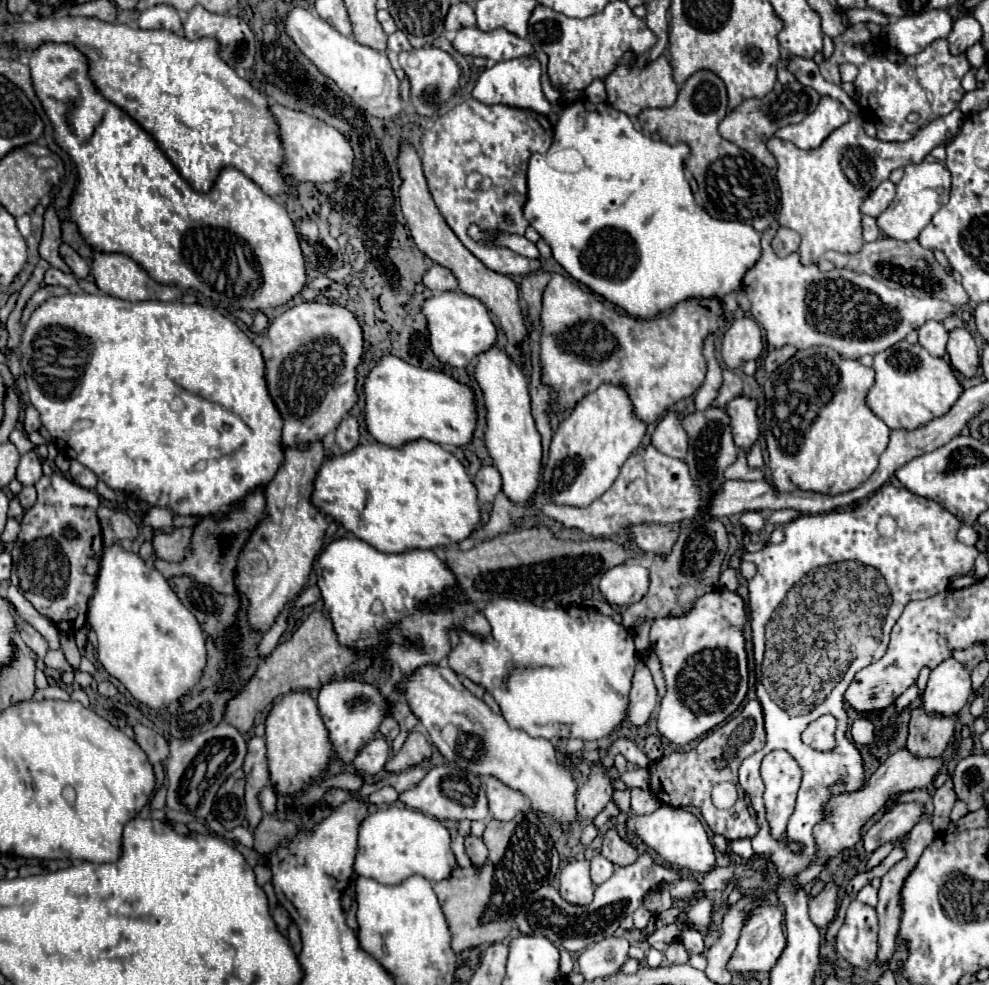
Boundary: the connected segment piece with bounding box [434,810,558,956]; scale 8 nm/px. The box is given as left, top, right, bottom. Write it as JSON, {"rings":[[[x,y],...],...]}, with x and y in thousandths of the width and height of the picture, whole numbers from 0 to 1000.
{"rings":[[[538,822],[524,824],[514,835],[495,832],[489,843],[489,857],[495,867],[487,885],[479,881],[459,883],[455,891],[439,897],[439,906],[457,946],[457,964],[463,971],[489,956],[510,954],[532,910],[550,895],[560,895],[564,887],[564,865],[548,830]]]}

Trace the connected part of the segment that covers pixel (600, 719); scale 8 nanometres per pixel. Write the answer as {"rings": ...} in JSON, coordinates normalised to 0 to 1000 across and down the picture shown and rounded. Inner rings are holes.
{"rings":[[[493,609],[485,623],[497,638],[497,652],[475,644],[469,638],[459,638],[463,648],[453,664],[453,676],[461,684],[469,684],[479,694],[487,696],[504,713],[508,727],[516,739],[526,739],[544,749],[586,749],[607,751],[621,743],[633,729],[639,684],[643,678],[643,658],[639,644],[623,634],[617,625],[601,617],[548,617],[524,609]]]}

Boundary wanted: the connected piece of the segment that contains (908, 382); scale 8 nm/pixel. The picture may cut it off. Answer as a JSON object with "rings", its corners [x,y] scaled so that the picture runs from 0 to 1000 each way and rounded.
{"rings":[[[916,345],[908,347],[906,351],[886,359],[882,372],[886,388],[878,396],[876,410],[898,430],[898,435],[928,435],[942,424],[957,420],[973,400],[973,392],[961,370],[954,363],[938,359],[930,349],[918,349]]]}

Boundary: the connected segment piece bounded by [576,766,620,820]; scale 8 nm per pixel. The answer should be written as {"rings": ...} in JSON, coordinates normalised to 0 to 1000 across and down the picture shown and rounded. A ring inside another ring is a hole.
{"rings":[[[599,778],[595,794],[582,806],[584,832],[588,832],[588,830],[601,830],[605,824],[609,824],[613,820],[613,816],[619,810],[617,792],[625,790],[625,788],[627,786],[623,784],[623,780],[611,782],[609,778]]]}

